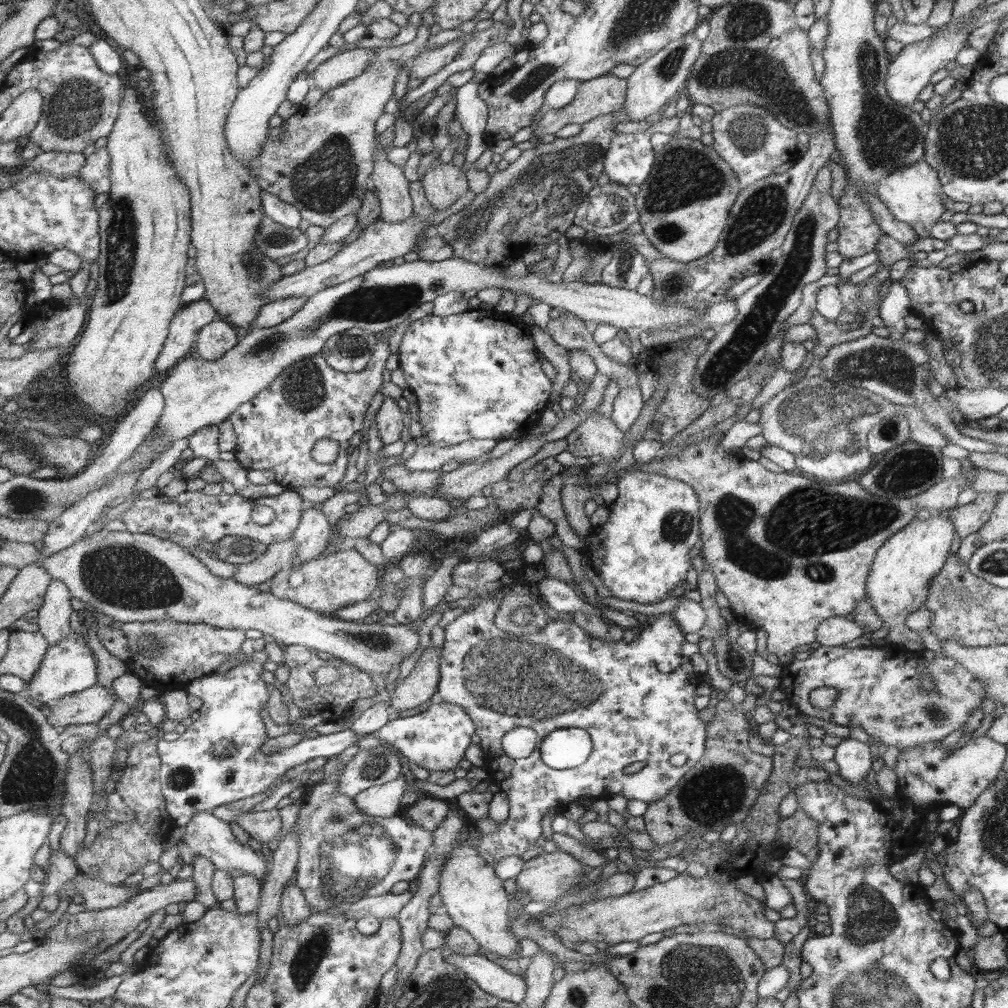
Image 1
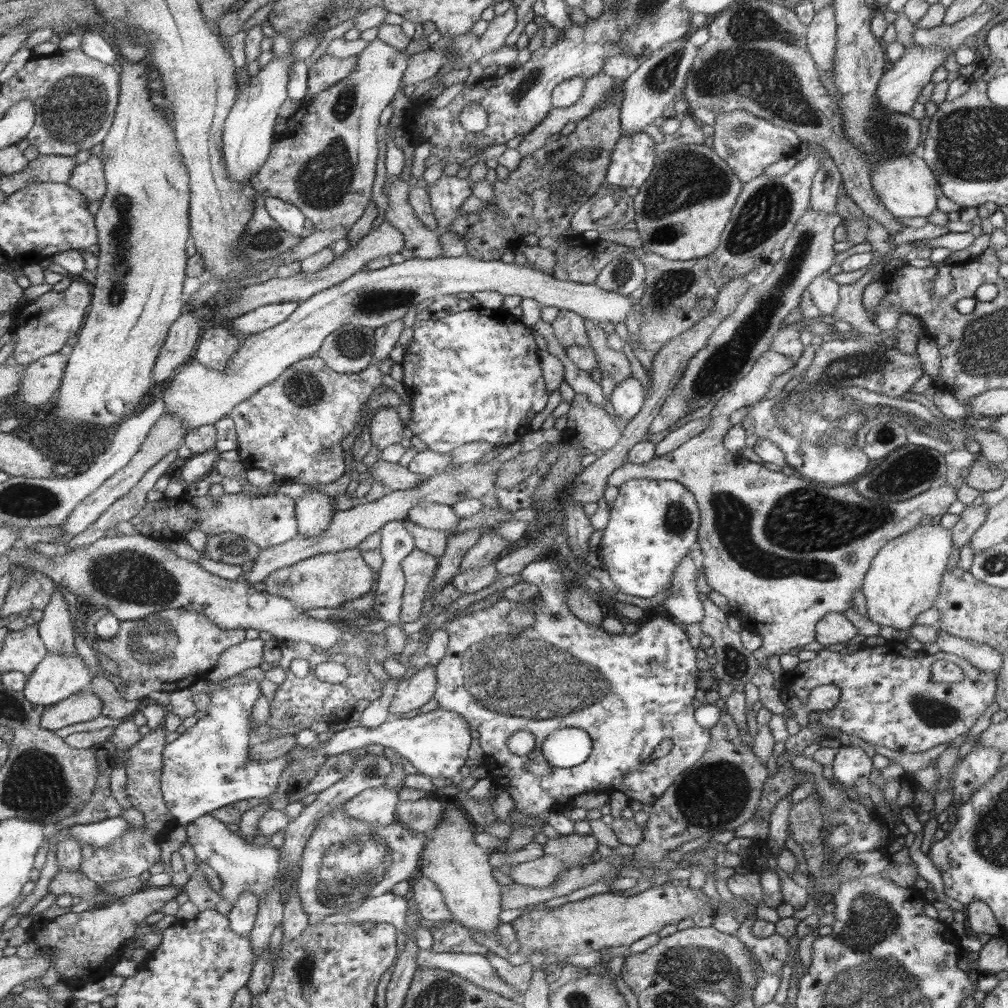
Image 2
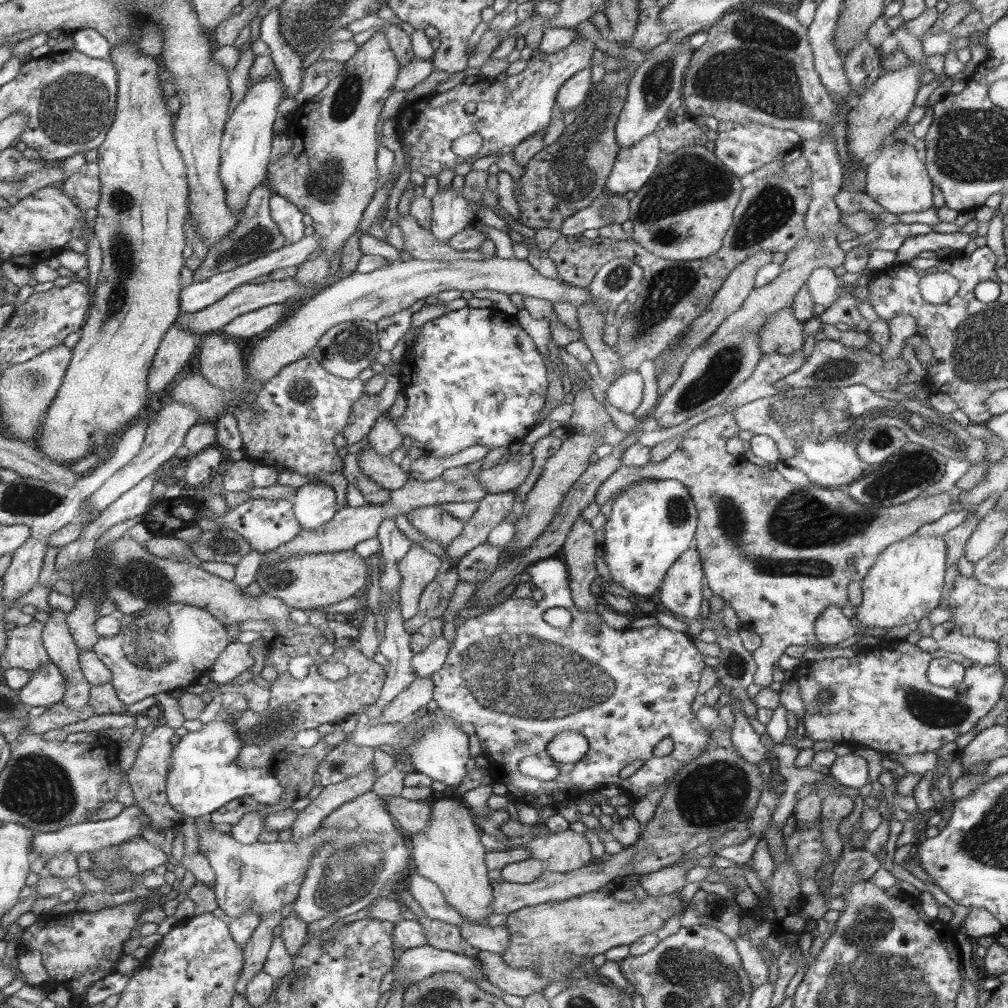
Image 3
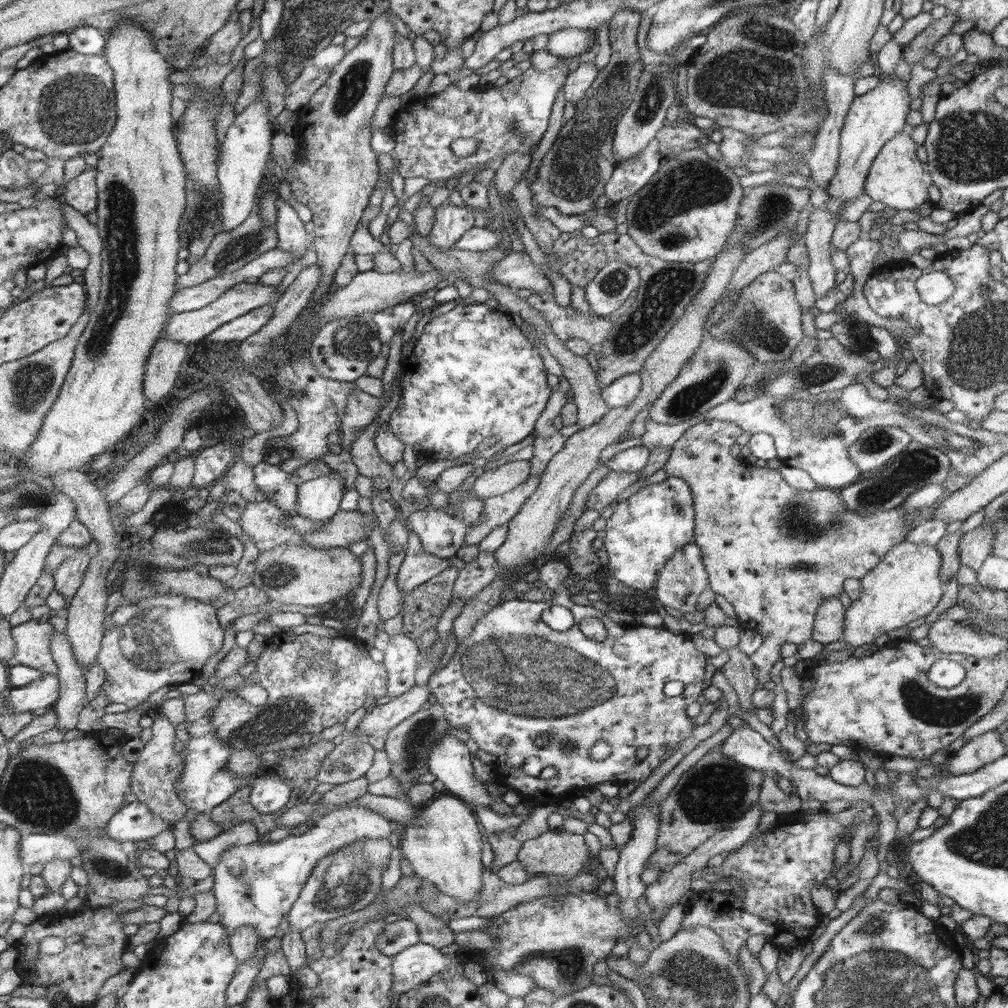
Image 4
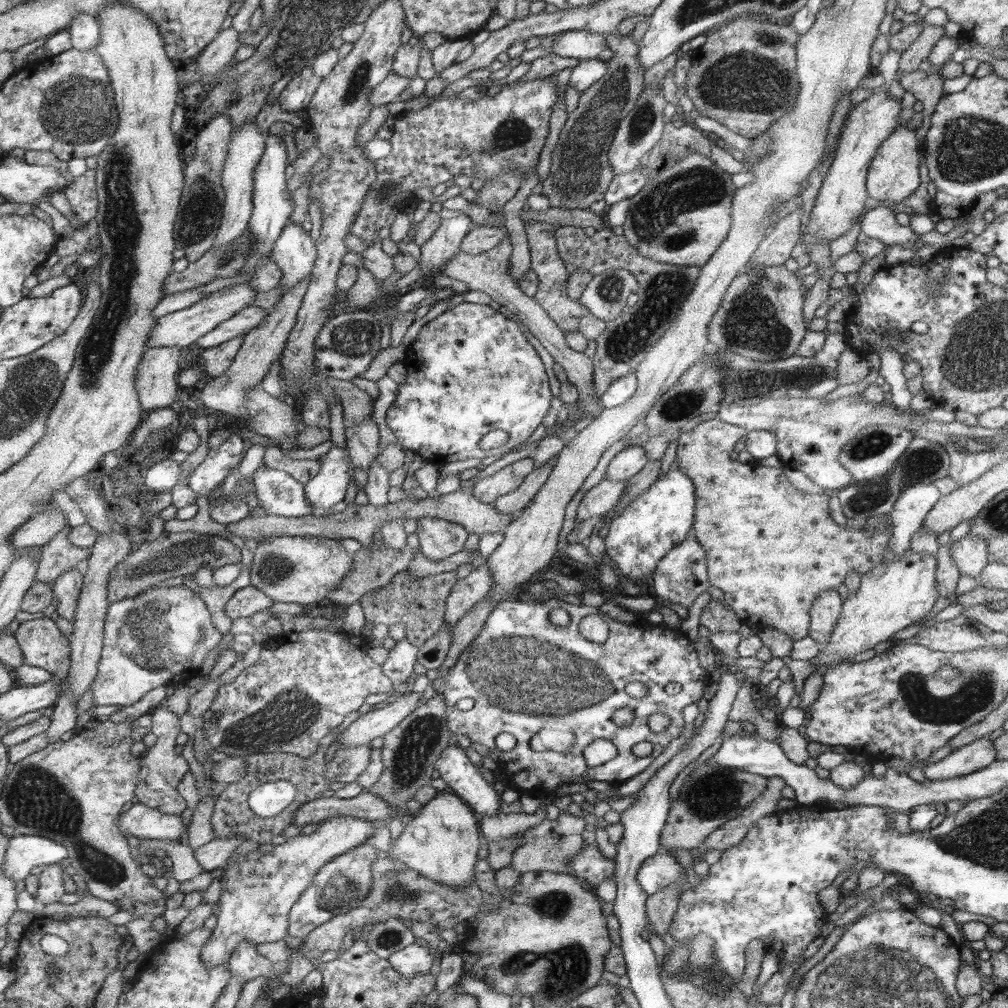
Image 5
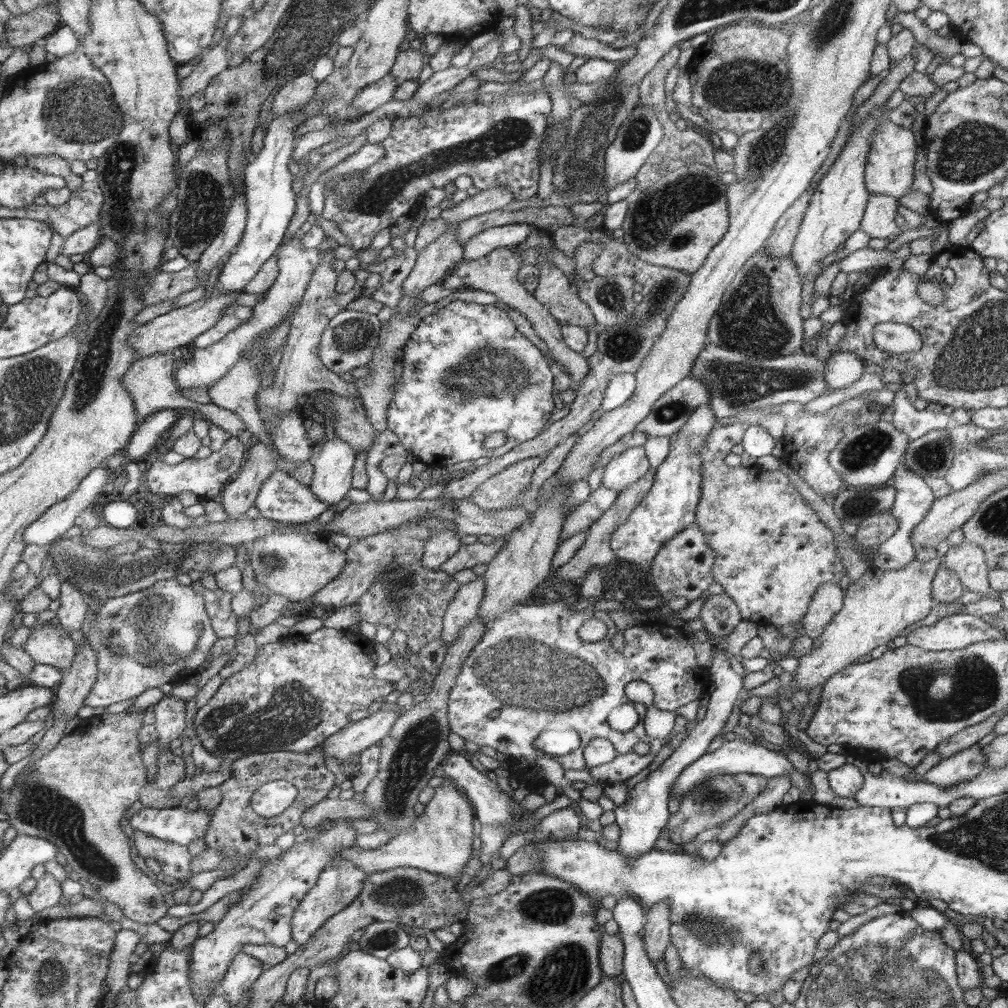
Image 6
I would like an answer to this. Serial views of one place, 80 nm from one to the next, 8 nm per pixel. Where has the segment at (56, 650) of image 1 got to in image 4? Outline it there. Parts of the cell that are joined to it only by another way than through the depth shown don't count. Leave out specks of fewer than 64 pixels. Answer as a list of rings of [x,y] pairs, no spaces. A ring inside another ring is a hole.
[[[45,674],[44,678],[22,688],[9,688],[7,706],[16,713],[32,712],[41,708],[49,709],[59,700],[61,689],[57,676]]]

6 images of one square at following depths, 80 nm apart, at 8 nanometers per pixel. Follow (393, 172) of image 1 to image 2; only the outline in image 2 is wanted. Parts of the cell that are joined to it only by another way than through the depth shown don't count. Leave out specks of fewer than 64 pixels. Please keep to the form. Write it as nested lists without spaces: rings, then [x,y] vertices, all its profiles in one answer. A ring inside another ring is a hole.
[[[398,176],[390,185],[386,194],[390,201],[388,201],[388,211],[384,220],[403,234],[405,247],[412,250],[416,258],[424,260],[442,258],[444,249],[440,244],[439,235],[422,224],[407,201],[410,190],[408,183]]]

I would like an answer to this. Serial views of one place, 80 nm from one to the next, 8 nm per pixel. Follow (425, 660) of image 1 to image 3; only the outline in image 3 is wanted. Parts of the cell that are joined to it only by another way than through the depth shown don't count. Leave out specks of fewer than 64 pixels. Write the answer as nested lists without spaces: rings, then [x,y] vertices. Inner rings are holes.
[[[416,676],[414,682],[393,698],[381,714],[382,722],[403,722],[414,717],[435,696],[435,681]]]

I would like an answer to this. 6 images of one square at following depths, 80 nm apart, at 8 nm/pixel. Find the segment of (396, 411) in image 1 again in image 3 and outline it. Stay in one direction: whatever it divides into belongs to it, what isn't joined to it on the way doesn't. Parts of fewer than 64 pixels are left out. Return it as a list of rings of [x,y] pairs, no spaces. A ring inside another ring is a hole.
[[[388,414],[386,417],[380,416],[376,419],[367,438],[374,451],[388,457],[390,453],[403,446],[404,435],[396,428],[394,420]]]

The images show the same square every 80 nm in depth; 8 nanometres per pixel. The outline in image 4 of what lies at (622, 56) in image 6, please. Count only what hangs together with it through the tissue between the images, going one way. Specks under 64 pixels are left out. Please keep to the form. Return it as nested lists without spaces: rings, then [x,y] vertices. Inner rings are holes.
[[[564,29],[548,35],[547,51],[554,56],[571,58],[586,54],[597,44],[595,31]]]

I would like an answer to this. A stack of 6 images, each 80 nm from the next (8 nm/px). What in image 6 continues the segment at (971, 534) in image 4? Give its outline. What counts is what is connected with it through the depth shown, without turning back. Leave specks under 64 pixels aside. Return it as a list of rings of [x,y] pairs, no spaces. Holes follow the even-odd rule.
[[[964,541],[959,545],[950,546],[940,565],[953,570],[965,591],[978,593],[983,598],[992,592],[985,554],[977,544]]]

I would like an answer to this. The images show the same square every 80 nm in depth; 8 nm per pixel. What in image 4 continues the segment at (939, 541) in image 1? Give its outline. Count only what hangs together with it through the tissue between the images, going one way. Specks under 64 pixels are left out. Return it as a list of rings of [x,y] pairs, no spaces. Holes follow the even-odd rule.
[[[906,540],[894,545],[891,551],[861,578],[861,595],[852,600],[850,606],[845,609],[841,640],[846,642],[847,648],[854,650],[864,644],[872,644],[881,634],[905,627],[916,619],[928,616],[945,593],[945,583],[939,577],[940,565],[941,556],[936,546],[914,544]]]

